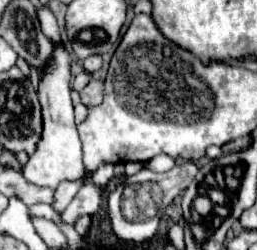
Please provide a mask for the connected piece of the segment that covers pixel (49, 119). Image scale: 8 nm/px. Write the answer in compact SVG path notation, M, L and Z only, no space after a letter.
M63 41L53 43L51 57L47 65L41 69L39 79L39 103L43 107L43 137L37 153L29 157L23 167L23 177L27 183L39 187L55 189L65 179L83 177L83 159L81 159L81 141L77 135L75 119L73 119L73 103L71 103L71 55Z

